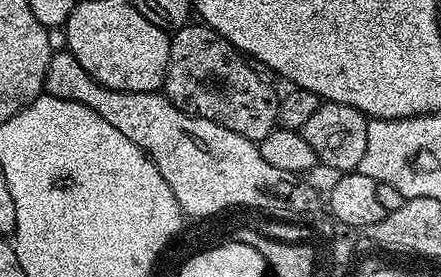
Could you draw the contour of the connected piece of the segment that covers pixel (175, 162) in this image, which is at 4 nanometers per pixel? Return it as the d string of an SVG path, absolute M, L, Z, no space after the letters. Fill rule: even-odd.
M66 49L52 54L43 85L46 94L89 105L89 109L109 121L113 129L125 133L125 137L157 165L161 177L165 177L165 185L173 189L173 197L177 197L184 216L194 217L195 203L211 203L211 197L227 197L227 193L229 197L235 197L235 191L239 189L239 197L249 195L249 201L253 201L253 191L267 195L269 191L263 189L281 183L281 169L275 169L261 157L256 140L241 137L241 133L233 133L233 129L225 129L225 125L217 125L217 121L177 109L166 94L109 89L89 77L89 73L81 69L81 61ZM241 189L245 189L245 193L241 193Z

